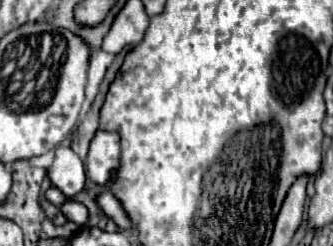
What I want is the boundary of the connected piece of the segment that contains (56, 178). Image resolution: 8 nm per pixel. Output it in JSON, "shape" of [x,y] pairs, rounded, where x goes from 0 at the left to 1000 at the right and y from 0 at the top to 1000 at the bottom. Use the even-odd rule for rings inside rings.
{"shape":[[[171,598],[159,671],[141,687],[153,752],[183,768],[201,801],[237,785],[255,752],[255,679],[213,598]]]}

